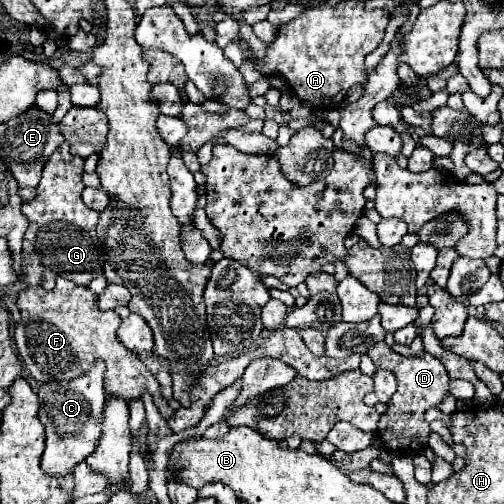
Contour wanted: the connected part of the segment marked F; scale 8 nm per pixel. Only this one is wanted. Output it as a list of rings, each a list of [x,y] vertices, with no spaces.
[[[59,276],[51,292],[45,292],[41,286],[27,286],[21,290],[17,296],[17,306],[21,320],[13,332],[15,344],[23,364],[37,382],[71,380],[79,374],[85,374],[91,364],[101,358],[107,366],[105,390],[109,394],[119,394],[131,402],[141,398],[143,390],[147,390],[151,392],[155,406],[159,406],[159,412],[163,412],[165,418],[173,416],[173,410],[161,396],[155,376],[143,366],[135,352],[117,342],[115,332],[121,322],[119,314],[115,310],[101,312],[97,306],[97,296],[87,286],[77,286]]]

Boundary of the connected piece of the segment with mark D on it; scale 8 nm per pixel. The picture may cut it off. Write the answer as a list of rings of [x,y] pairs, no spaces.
[[[377,342],[369,348],[369,356],[375,362],[377,368],[391,370],[399,382],[399,388],[391,402],[387,404],[387,412],[379,420],[379,430],[377,436],[383,440],[383,446],[393,452],[395,456],[411,456],[419,454],[427,446],[427,438],[431,434],[429,424],[423,420],[427,408],[439,406],[443,400],[443,394],[449,390],[449,374],[441,360],[437,360],[431,354],[421,354],[421,356],[401,356],[395,354],[385,342]]]

